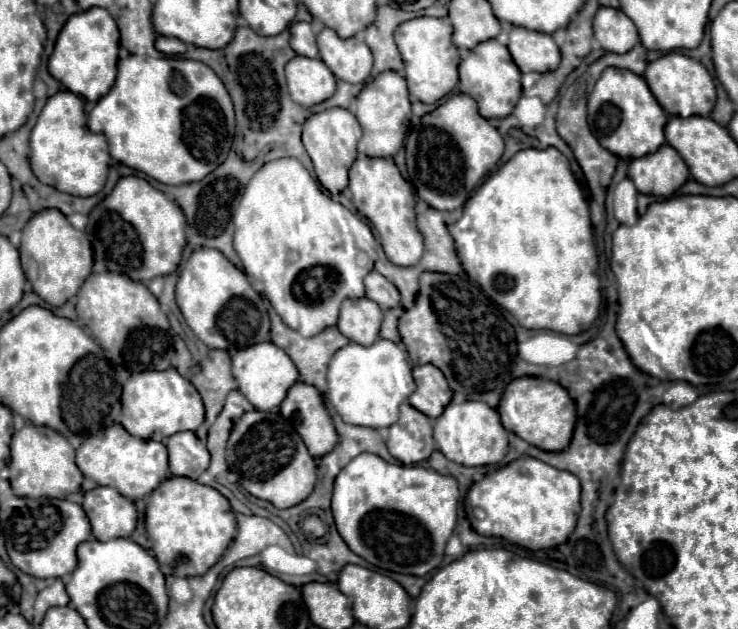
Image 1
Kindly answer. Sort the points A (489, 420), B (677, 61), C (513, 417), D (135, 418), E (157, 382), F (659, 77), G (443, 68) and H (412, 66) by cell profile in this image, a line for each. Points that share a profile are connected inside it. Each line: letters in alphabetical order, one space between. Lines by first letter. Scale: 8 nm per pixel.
A
B F
C
D E
G H

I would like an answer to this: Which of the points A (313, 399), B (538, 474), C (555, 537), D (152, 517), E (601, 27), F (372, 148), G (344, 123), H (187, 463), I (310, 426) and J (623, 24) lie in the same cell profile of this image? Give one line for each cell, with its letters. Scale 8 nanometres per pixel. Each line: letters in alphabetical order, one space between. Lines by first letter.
A I
B C
D
E J
F
G
H

